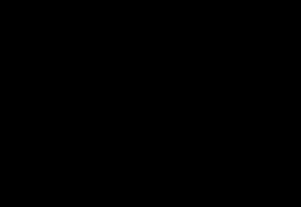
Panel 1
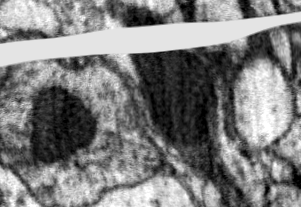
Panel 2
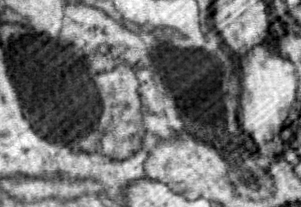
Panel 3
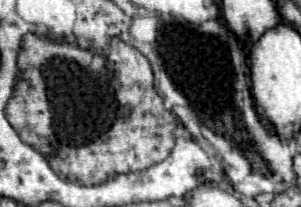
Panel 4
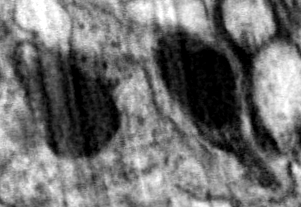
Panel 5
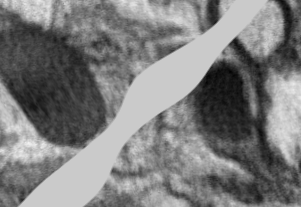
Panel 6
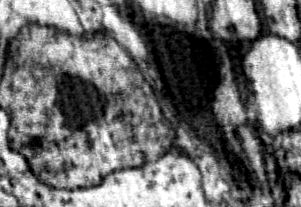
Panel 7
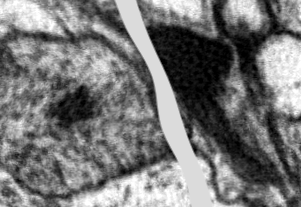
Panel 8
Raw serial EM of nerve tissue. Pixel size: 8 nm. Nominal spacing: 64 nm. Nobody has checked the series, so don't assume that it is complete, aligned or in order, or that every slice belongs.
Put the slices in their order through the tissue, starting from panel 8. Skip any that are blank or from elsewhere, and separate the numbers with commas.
8, 7, 2, 4, 5, 3, 6

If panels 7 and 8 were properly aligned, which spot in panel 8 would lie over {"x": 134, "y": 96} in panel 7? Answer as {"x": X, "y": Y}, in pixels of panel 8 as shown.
{"x": 129, "y": 100}

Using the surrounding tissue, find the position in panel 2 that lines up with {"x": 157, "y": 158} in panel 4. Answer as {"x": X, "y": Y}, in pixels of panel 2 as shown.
{"x": 134, "y": 180}

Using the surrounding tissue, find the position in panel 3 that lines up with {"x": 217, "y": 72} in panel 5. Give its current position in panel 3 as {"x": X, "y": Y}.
{"x": 204, "y": 68}

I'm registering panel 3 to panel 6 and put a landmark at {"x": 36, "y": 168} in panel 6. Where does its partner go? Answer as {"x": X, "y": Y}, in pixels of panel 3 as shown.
{"x": 34, "y": 169}

